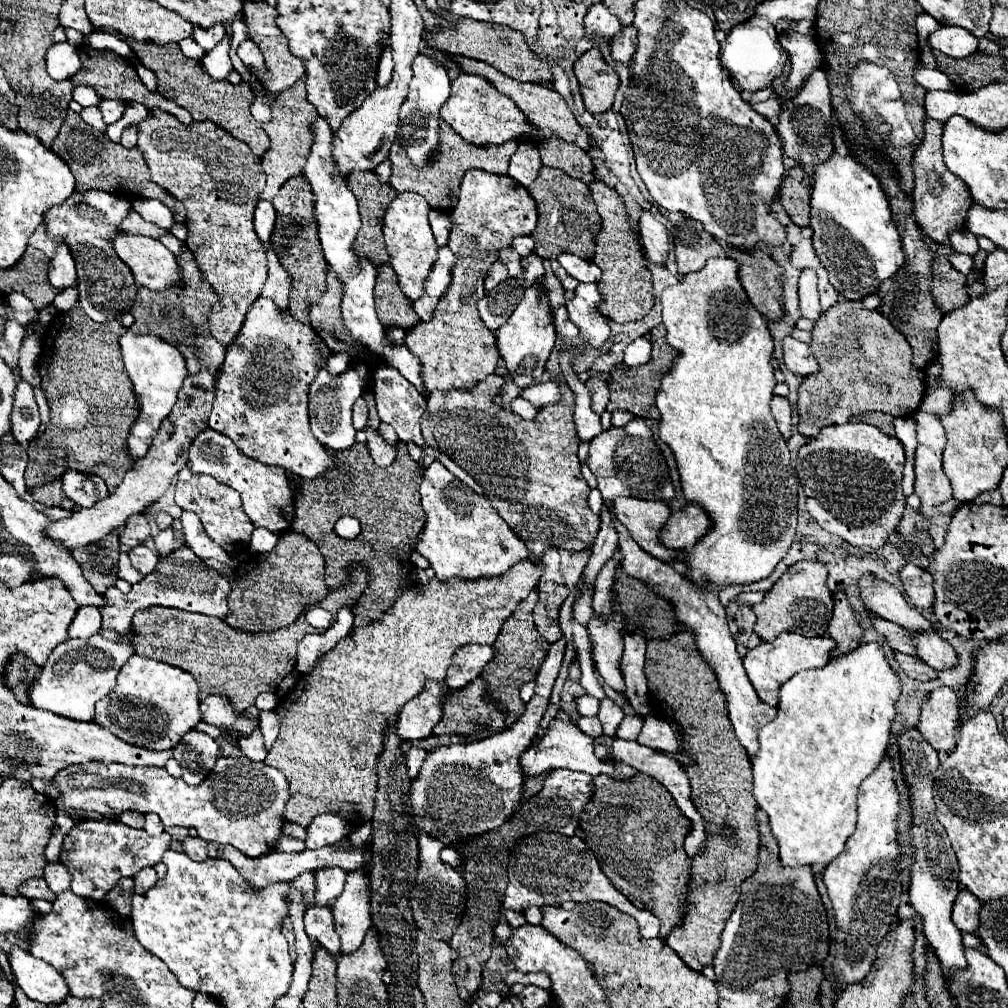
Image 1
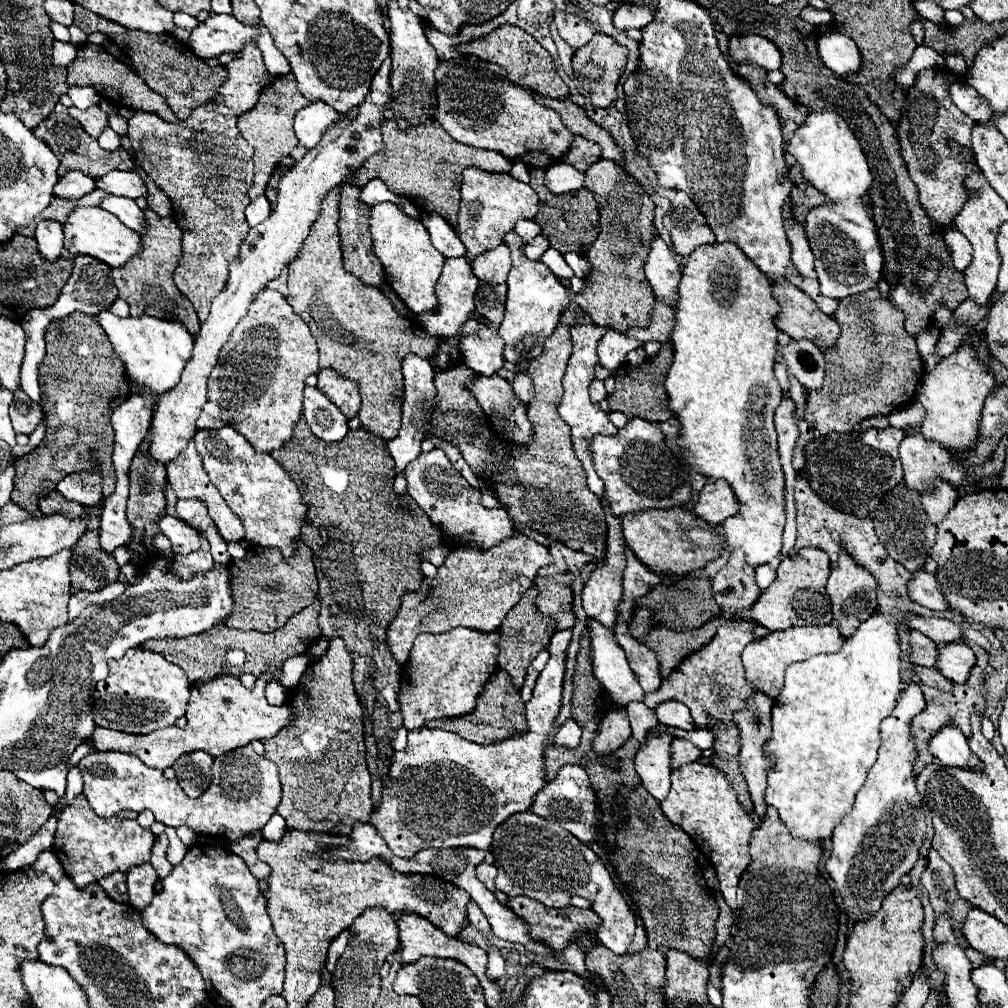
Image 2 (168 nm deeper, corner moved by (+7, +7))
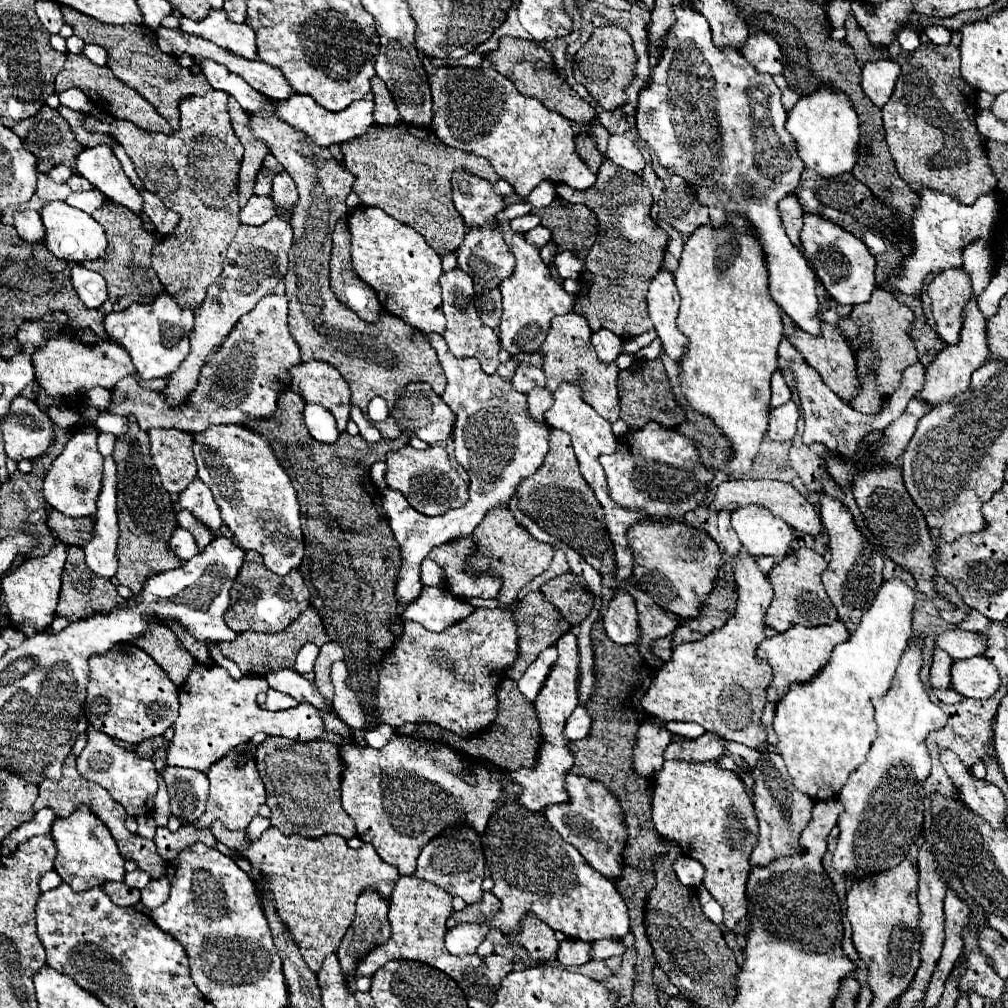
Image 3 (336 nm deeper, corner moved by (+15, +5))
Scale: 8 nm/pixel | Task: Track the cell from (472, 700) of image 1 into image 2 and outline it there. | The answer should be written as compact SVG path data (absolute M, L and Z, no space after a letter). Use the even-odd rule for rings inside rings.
M497 670L489 678L489 682L485 684L485 690L481 692L479 698L481 700L477 700L475 712L471 712L467 716L459 716L459 718L431 720L425 726L455 732L455 734L463 736L465 740L471 740L471 742L477 742L477 744L493 744L493 742L501 742L505 738L513 738L513 736L519 736L521 732L525 732L525 728L527 728L527 724L525 724L525 702L521 700L521 694L519 694L517 686L513 684L513 680L507 672Z

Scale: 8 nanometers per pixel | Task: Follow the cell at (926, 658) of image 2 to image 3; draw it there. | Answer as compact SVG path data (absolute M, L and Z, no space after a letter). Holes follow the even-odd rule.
M933 648L933 660L931 660L931 686L947 688L949 686L949 666L953 664L953 658L945 654L941 648Z

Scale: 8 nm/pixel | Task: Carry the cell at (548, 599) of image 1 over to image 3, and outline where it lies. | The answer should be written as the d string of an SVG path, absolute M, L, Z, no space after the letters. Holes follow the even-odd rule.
M561 574L541 586L547 602L551 602L571 626L581 624L591 612L593 600L587 592L585 580L577 574Z

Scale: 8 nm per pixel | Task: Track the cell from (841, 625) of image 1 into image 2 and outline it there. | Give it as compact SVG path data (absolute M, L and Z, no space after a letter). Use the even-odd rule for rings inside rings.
M843 548L839 552L839 560L837 560L835 568L831 568L831 576L827 580L827 594L831 596L833 620L837 622L839 630L845 638L853 636L853 632L859 628L859 624L877 610L877 582L875 582L873 574L867 568L859 566Z

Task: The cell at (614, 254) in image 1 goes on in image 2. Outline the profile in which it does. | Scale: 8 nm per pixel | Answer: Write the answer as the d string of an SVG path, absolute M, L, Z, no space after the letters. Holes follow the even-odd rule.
M605 160L593 164L585 172L583 188L593 192L599 214L601 214L601 232L593 246L587 252L591 272L585 278L585 286L575 294L575 302L593 318L595 324L607 328L647 328L653 316L655 296L645 280L645 256L649 254L649 244L657 236L653 224L655 202L649 192L629 176L621 162Z

